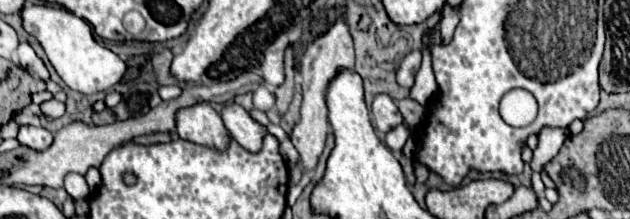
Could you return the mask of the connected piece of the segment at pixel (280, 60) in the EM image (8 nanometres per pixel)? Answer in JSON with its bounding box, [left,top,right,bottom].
[260,34,290,86]

